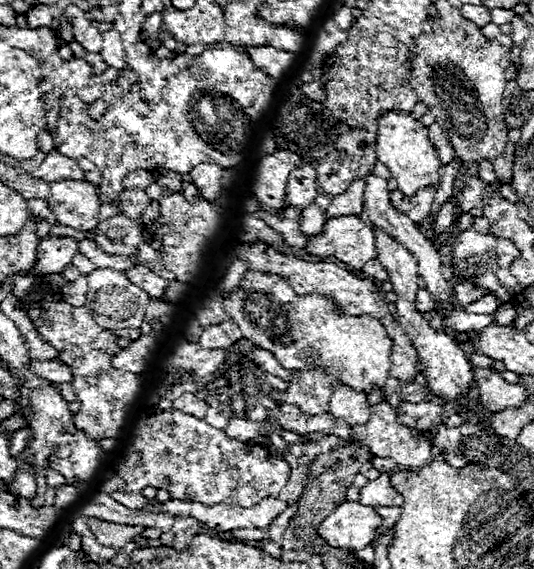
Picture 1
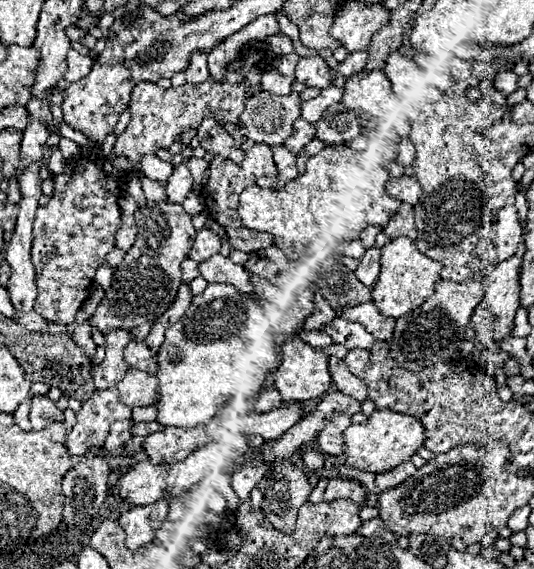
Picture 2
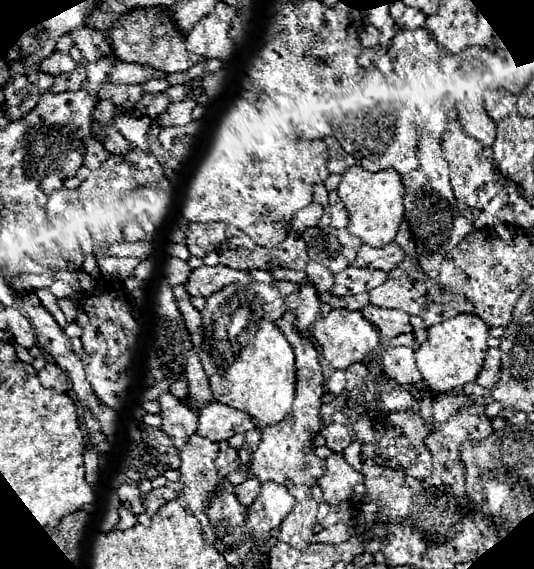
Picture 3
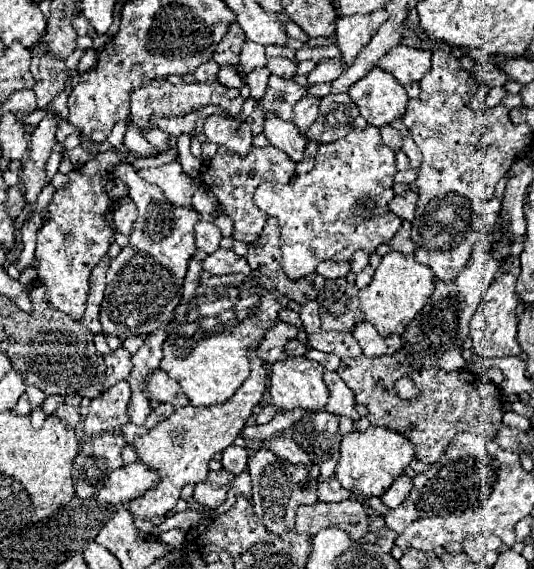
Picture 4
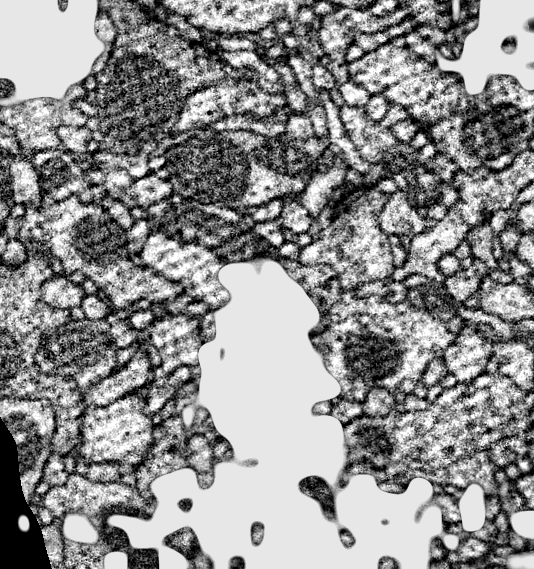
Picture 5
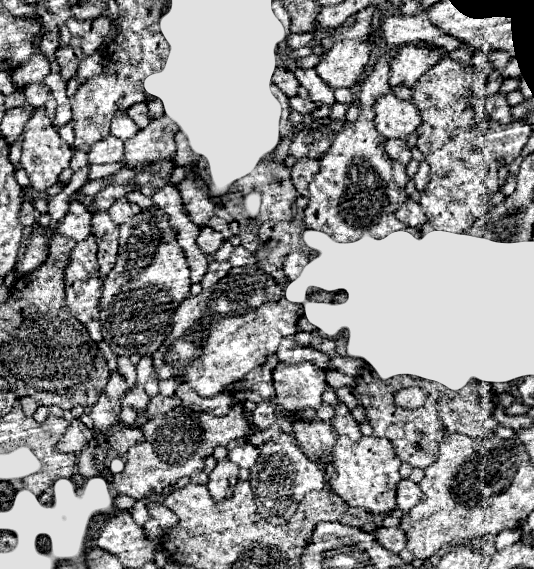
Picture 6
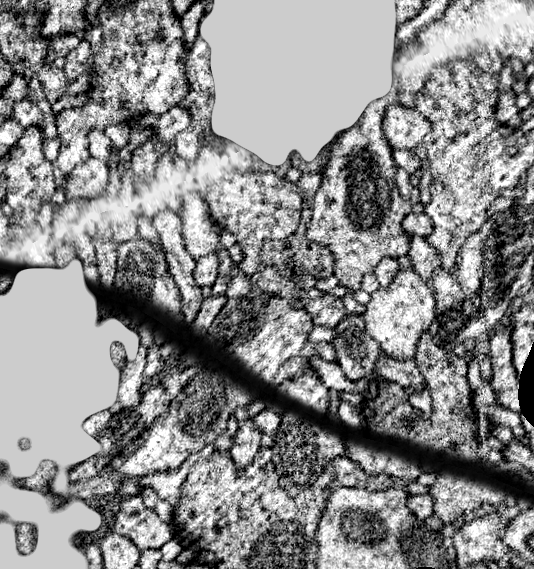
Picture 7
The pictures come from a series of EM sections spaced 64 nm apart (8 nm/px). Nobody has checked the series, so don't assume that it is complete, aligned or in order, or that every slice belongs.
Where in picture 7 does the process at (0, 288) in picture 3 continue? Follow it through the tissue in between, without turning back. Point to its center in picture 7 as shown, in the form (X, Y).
(27, 114)

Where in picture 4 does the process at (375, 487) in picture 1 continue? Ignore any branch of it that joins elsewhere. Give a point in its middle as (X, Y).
(66, 413)

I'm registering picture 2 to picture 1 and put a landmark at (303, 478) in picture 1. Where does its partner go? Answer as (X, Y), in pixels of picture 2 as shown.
(57, 335)

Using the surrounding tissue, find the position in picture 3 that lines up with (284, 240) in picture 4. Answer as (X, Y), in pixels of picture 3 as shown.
(244, 229)

